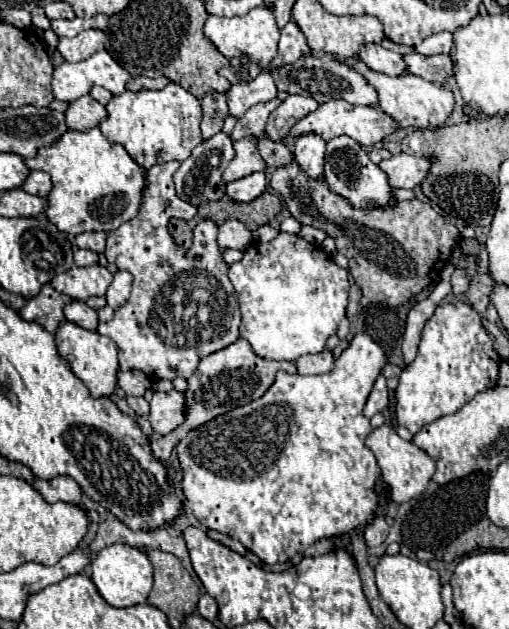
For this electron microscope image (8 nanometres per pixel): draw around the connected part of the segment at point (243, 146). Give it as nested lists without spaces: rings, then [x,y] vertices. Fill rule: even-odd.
[[[254,138],[236,140],[232,146],[234,146],[236,156],[234,156],[234,160],[228,164],[228,168],[224,172],[224,182],[230,182],[230,180],[236,180],[236,178],[254,174],[254,172],[262,172],[266,168],[266,162],[258,154]]]

